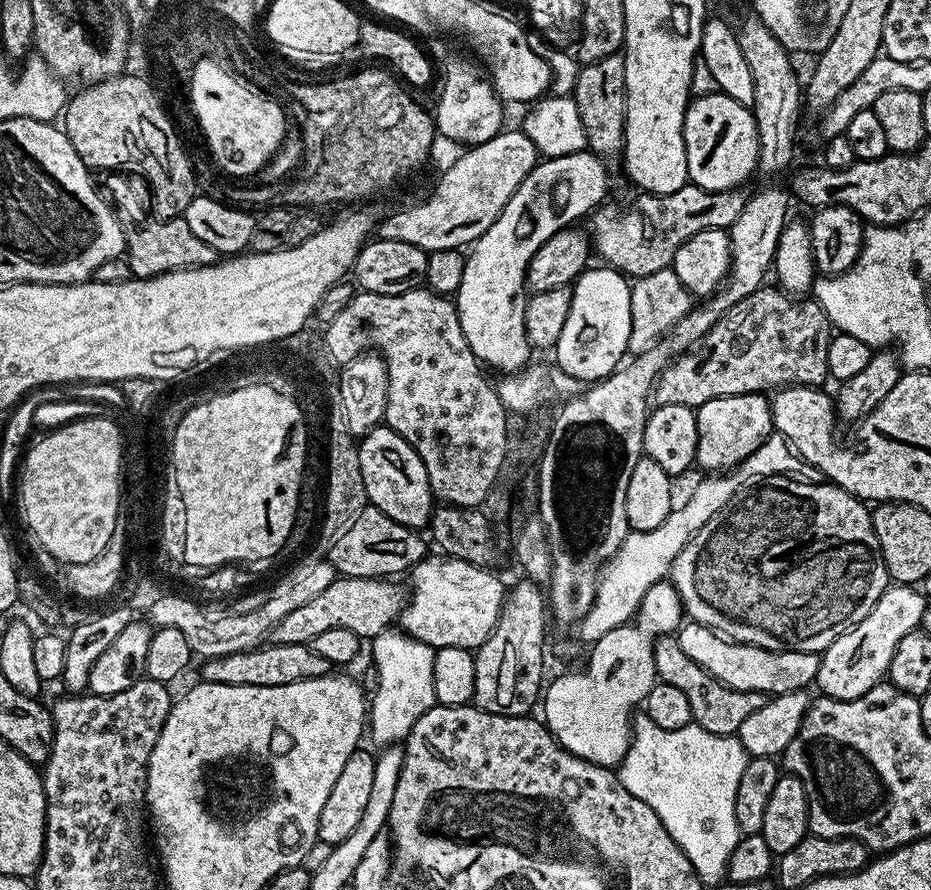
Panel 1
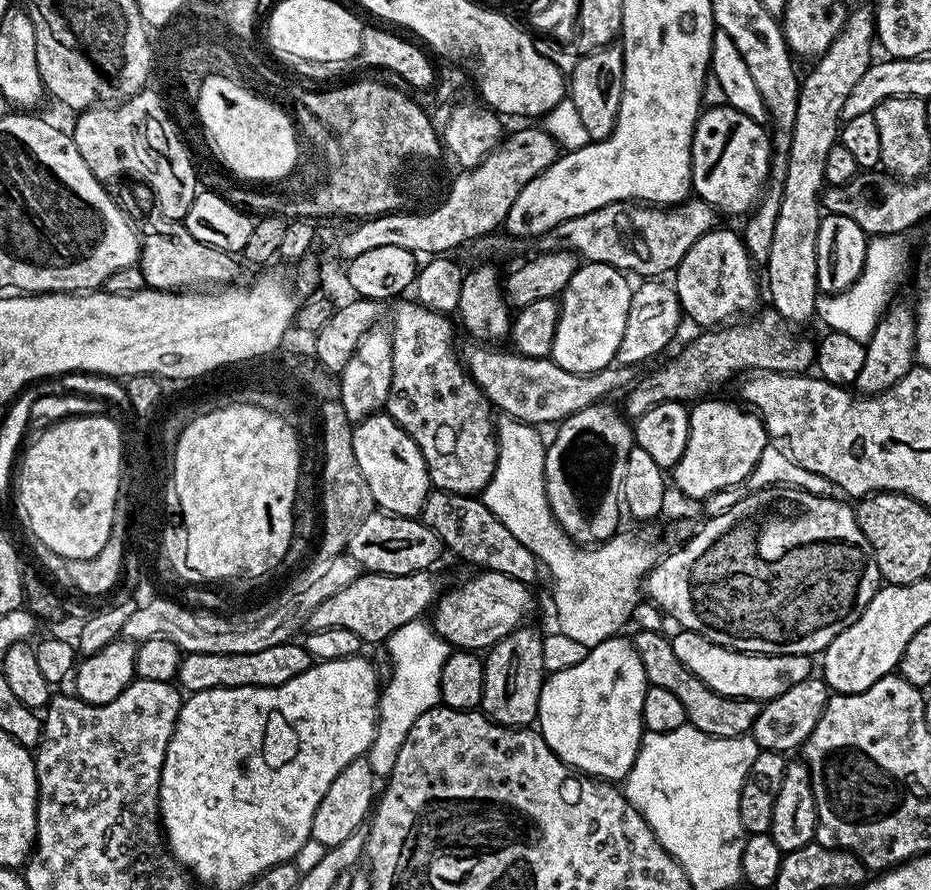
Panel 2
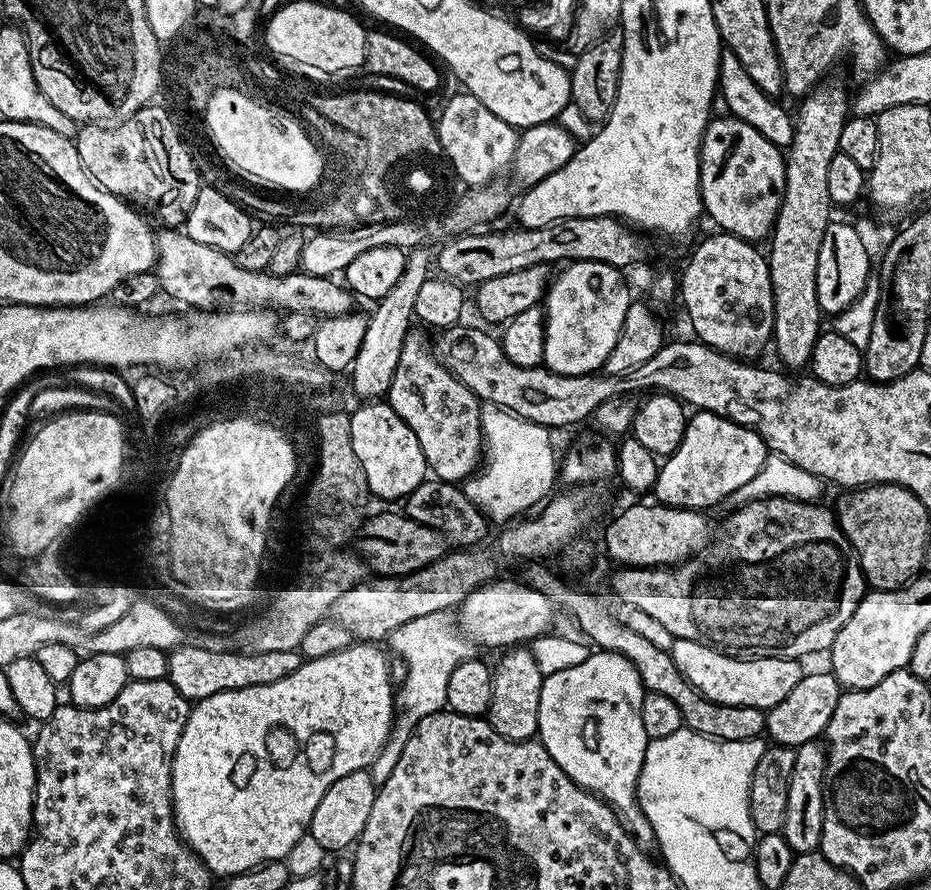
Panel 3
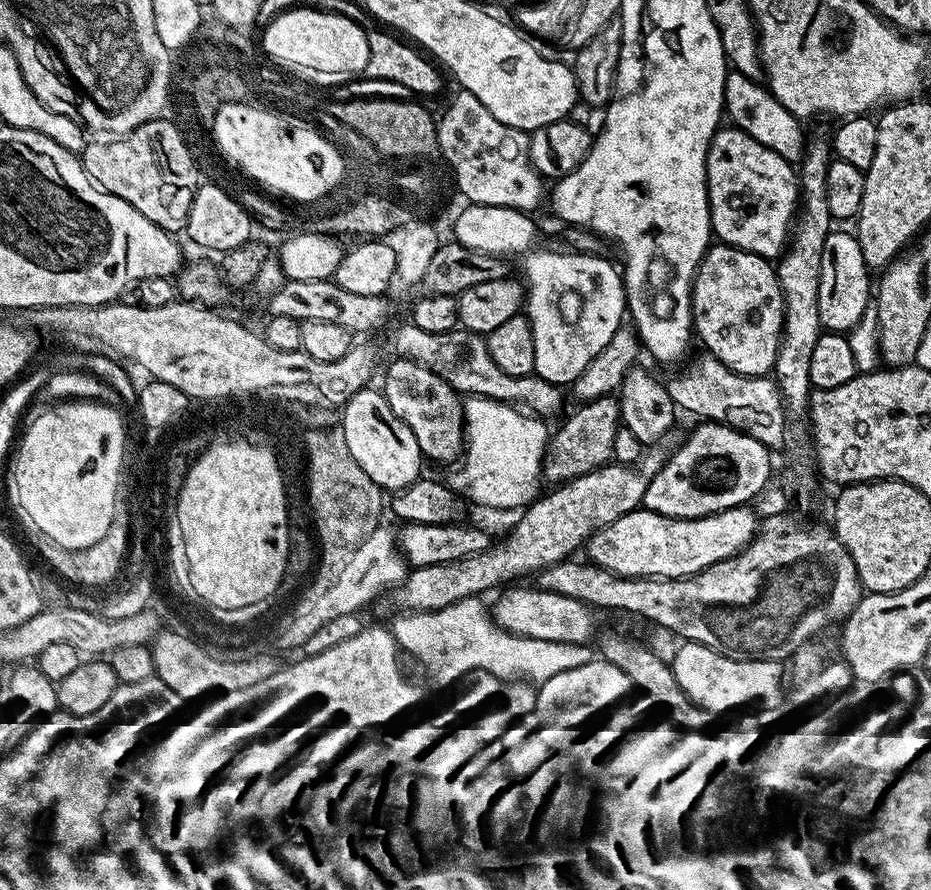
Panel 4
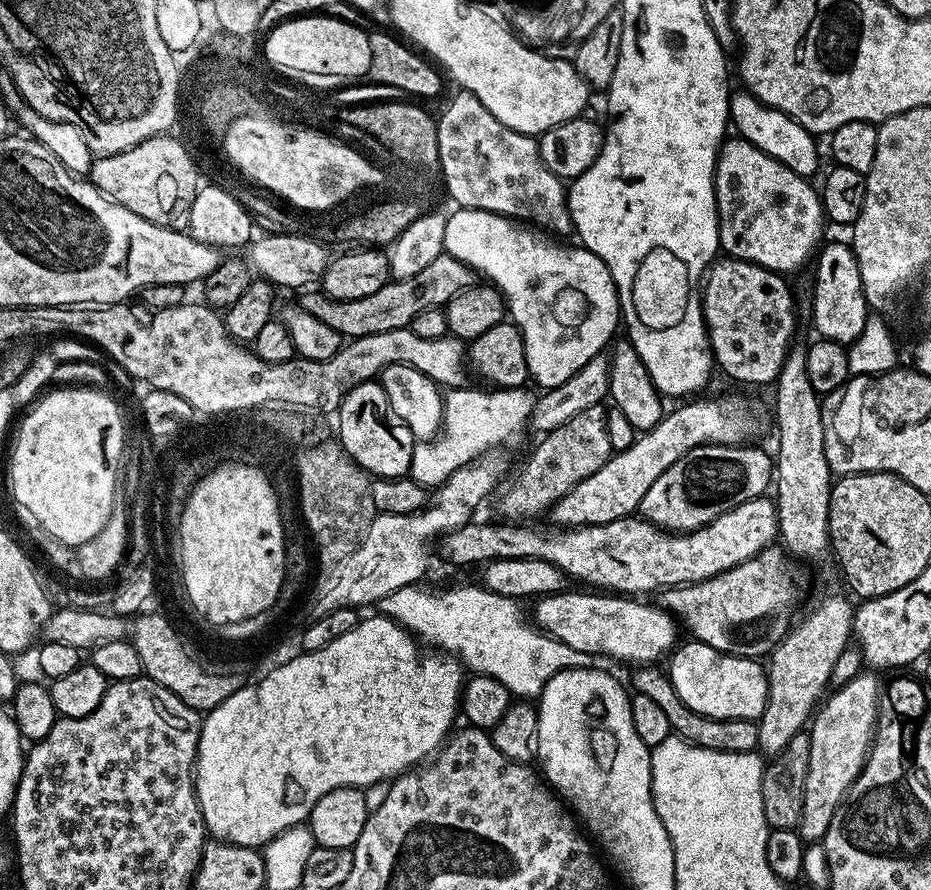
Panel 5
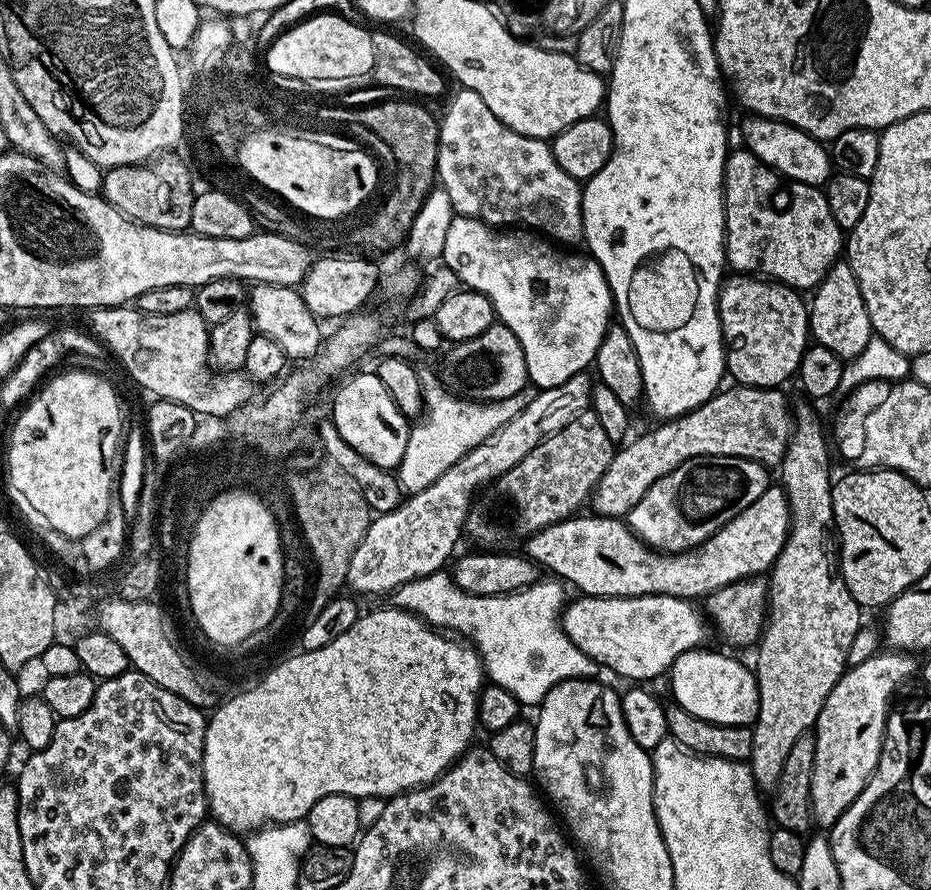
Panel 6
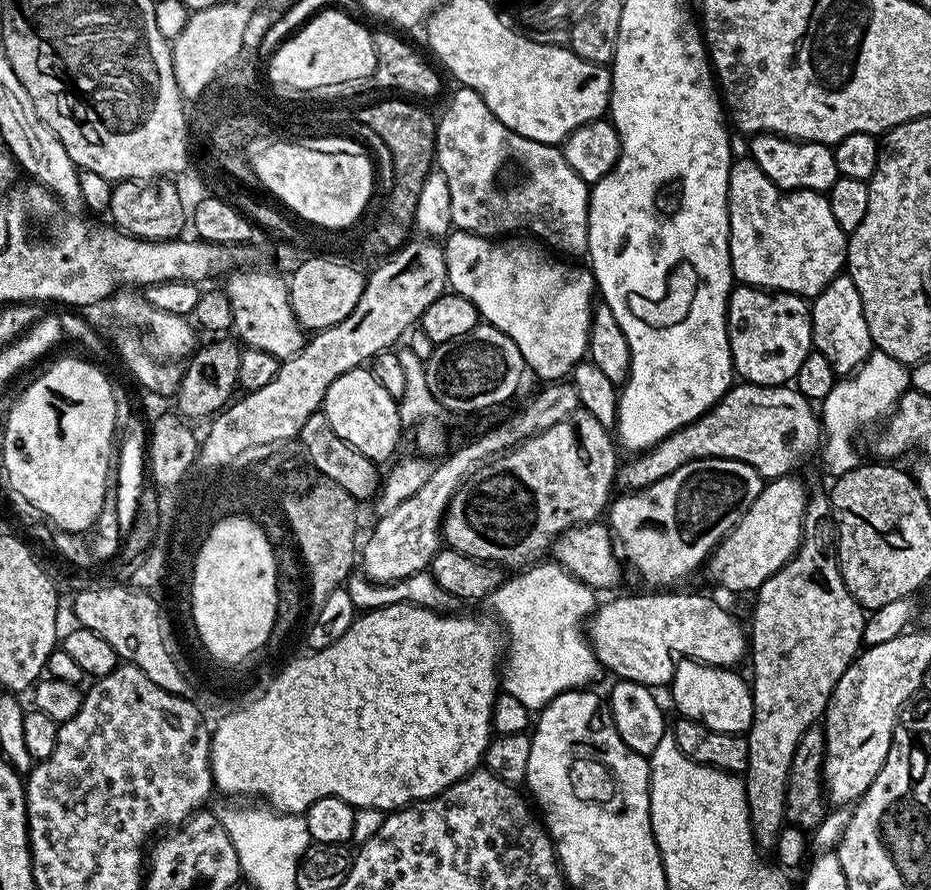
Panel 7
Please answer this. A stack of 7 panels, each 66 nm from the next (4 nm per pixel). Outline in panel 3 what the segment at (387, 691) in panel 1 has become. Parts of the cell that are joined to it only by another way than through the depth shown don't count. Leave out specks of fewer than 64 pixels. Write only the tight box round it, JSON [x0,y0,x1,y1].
[370,612,473,786]

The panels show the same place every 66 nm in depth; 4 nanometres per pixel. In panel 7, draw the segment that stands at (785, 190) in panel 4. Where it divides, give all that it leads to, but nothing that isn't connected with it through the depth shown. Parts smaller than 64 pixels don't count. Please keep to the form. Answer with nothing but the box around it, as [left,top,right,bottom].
[728,158,848,298]

